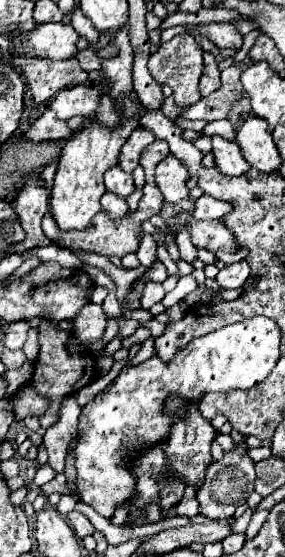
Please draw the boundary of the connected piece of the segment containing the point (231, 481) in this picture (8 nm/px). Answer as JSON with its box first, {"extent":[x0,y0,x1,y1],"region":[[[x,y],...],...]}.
{"extent":[199,445,255,519],"region":[[[235,445],[231,451],[225,451],[221,461],[213,461],[205,473],[205,485],[199,491],[199,513],[209,519],[229,519],[233,517],[239,505],[247,503],[249,493],[255,483],[255,463],[247,453],[247,445]]]}

